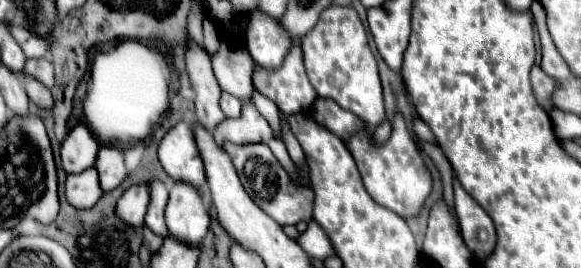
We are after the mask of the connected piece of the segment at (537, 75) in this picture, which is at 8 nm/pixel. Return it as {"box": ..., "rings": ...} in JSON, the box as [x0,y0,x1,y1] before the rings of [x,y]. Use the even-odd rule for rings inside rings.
{"box":[530,65,558,111],"rings":[[[538,65],[532,67],[532,71],[530,71],[530,81],[536,101],[538,101],[543,108],[552,108],[545,109],[546,111],[554,111],[556,107],[554,107],[552,97],[554,97],[556,89],[558,89],[556,81],[545,74]]]}

